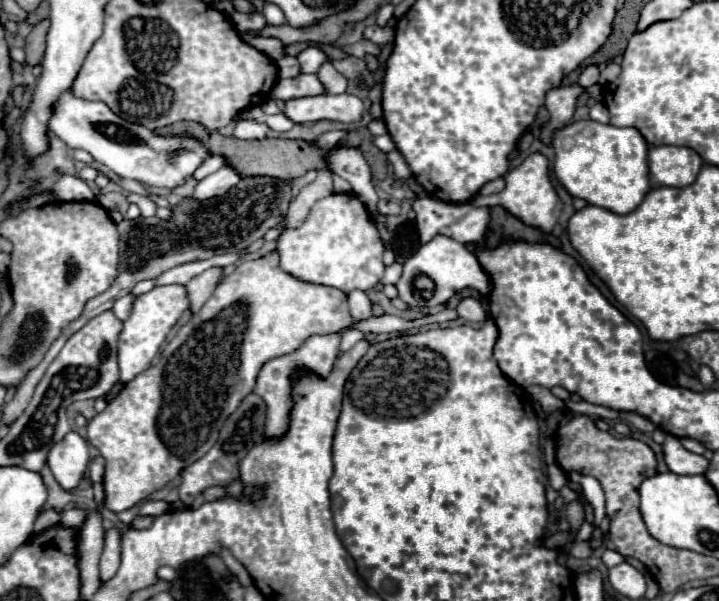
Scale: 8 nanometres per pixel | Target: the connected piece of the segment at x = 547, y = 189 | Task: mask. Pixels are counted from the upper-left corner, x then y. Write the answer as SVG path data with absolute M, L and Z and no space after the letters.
M531 154L519 168L511 170L505 174L505 190L499 194L491 194L491 196L473 196L469 202L471 206L501 206L505 208L511 216L519 218L523 224L533 226L545 234L549 234L559 218L561 212L561 200L555 194L551 180L549 180L549 172L547 172L547 158L541 154Z

